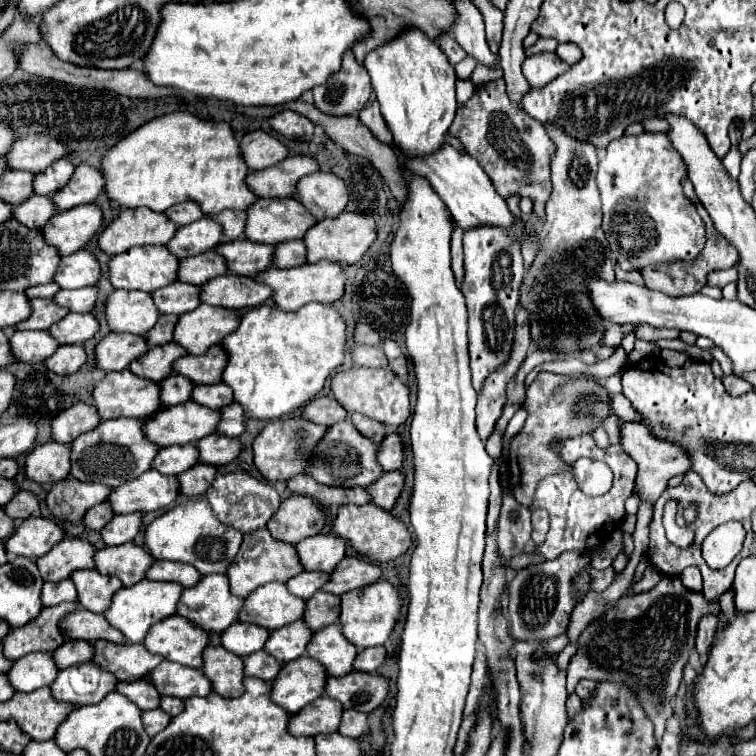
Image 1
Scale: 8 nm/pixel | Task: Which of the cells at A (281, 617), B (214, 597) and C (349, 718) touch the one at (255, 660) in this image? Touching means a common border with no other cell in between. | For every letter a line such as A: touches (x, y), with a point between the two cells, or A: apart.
A: apart
B: apart
C: apart

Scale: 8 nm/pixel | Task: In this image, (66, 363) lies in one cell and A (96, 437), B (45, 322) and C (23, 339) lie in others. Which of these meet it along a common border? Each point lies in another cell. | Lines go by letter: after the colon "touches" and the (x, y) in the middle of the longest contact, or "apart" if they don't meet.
A: apart
B: apart
C: touches (53, 353)

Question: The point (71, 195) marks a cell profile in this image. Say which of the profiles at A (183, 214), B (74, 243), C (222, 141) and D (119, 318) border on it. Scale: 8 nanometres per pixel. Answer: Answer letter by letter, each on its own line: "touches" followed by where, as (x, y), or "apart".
A: apart
B: touches (76, 205)
C: touches (104, 178)
D: apart

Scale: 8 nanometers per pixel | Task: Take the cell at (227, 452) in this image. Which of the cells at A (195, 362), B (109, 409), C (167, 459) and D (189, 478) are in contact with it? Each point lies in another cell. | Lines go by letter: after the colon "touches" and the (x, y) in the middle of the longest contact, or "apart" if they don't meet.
A: apart
B: apart
C: touches (198, 451)
D: touches (209, 463)

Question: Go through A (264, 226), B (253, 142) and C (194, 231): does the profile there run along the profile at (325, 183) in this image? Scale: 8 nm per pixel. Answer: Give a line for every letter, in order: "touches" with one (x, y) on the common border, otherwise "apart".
A: touches (306, 208)
B: apart
C: apart

